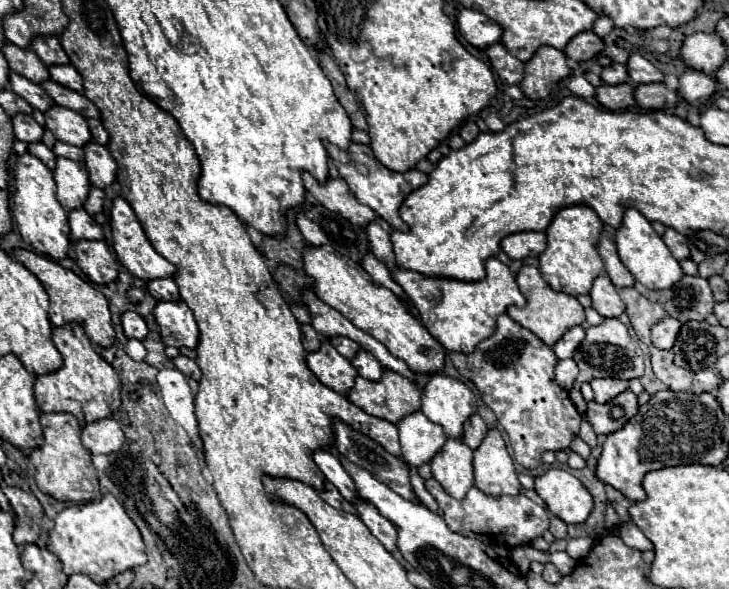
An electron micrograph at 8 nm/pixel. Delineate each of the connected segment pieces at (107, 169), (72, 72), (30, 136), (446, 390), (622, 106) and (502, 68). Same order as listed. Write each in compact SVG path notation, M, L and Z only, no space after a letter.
M90 140L84 146L84 164L88 168L88 178L90 184L96 188L106 188L114 182L116 178L116 160L112 158L112 154L106 150L106 146Z
M56 64L48 68L50 78L70 90L82 92L82 76L76 72L76 68L72 64Z
M16 114L12 118L12 124L14 124L14 134L18 140L22 142L34 142L34 140L40 140L44 130L42 126L30 116L30 114Z
M432 374L422 392L422 412L432 422L442 424L448 436L460 438L462 424L476 412L476 396L464 380Z
M630 82L624 84L602 84L596 88L598 102L608 110L626 110L636 104L634 100L634 86Z
M492 44L486 48L486 56L494 68L494 72L500 76L502 84L520 84L524 78L524 64L508 54L502 44Z

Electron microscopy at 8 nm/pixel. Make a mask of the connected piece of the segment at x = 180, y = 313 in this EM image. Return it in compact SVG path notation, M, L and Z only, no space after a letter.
M160 300L154 308L154 318L160 326L160 336L166 346L196 348L198 326L192 310L182 300Z

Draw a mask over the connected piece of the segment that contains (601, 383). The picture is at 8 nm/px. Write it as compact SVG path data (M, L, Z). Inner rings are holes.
M598 378L590 382L592 390L594 390L594 400L604 404L610 402L612 398L616 398L618 394L628 390L628 380L622 378Z

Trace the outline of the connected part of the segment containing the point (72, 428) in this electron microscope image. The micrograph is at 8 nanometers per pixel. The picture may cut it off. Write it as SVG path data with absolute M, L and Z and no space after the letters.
M40 414L40 424L44 430L44 444L34 448L28 456L28 474L36 480L38 488L64 502L88 502L100 498L96 470L92 466L92 454L82 446L80 422L72 414Z

